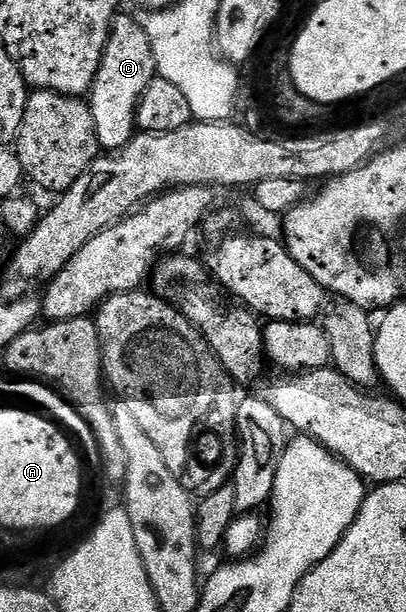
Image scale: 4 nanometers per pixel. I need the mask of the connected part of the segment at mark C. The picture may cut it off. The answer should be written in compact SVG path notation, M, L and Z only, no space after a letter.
M137 16L115 17L100 63L100 71L88 94L92 119L96 119L98 143L103 150L123 149L134 138L138 124L138 104L148 83L154 81L157 72L158 64L152 55L152 43L141 20Z

